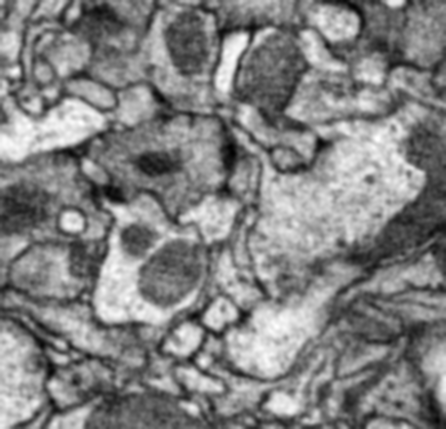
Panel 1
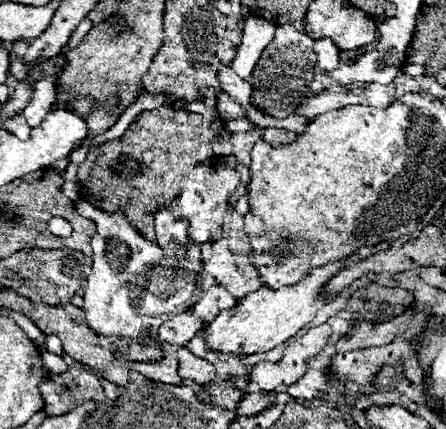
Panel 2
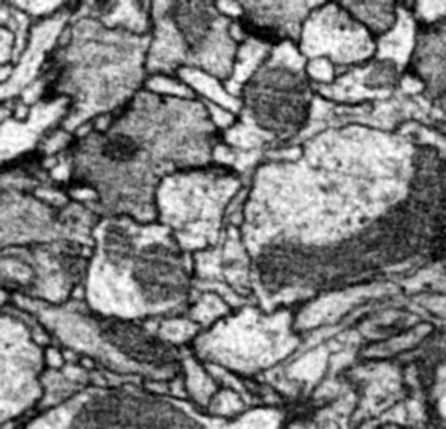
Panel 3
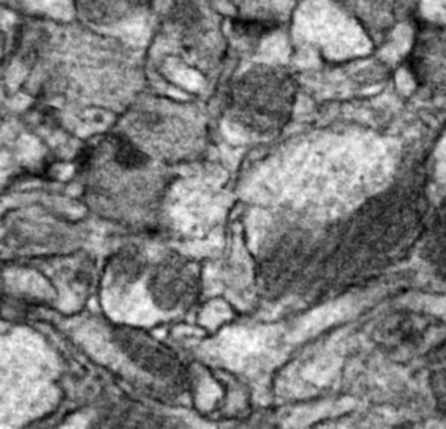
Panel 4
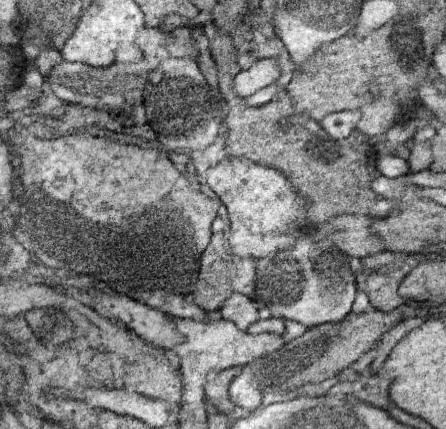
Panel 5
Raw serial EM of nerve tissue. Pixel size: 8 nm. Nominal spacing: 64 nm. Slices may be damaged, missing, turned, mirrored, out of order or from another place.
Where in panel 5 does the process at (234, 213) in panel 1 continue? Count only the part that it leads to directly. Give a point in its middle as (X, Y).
(271, 217)

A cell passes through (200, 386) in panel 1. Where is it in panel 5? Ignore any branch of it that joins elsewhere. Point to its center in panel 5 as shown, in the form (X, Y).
(242, 394)

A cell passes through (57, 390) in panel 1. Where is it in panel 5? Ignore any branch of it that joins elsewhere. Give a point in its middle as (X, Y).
(372, 390)

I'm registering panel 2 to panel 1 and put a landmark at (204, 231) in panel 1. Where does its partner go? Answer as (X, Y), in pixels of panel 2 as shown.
(194, 219)

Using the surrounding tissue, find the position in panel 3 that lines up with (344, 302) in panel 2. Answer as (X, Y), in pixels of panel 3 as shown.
(339, 322)

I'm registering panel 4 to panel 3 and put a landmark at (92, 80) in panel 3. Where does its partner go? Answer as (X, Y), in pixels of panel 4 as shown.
(87, 81)

